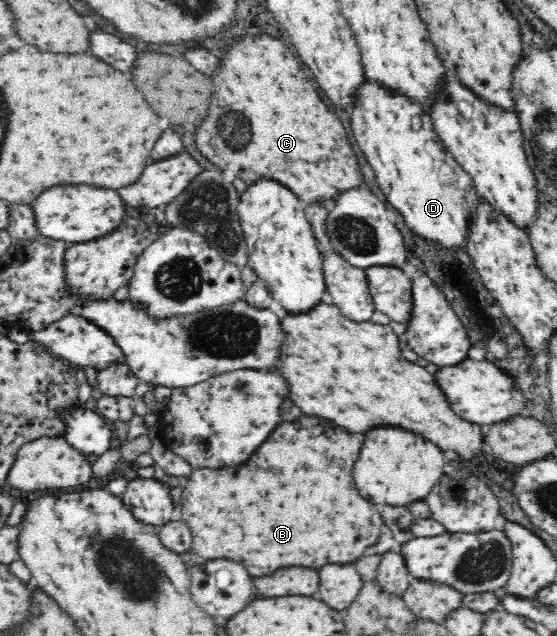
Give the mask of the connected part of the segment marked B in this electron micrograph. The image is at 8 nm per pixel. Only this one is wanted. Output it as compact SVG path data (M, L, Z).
M302 417L302 419L296 419L294 423L282 423L278 427L276 433L272 433L268 437L268 441L256 451L256 455L252 455L252 459L248 459L244 465L240 467L226 467L226 469L193 469L192 473L188 476L188 485L184 489L184 495L182 495L182 519L188 523L192 535L194 535L194 551L198 555L202 555L204 559L232 559L232 561L238 561L242 563L248 573L252 573L254 577L260 577L264 573L276 573L278 569L282 567L310 567L310 569L320 569L328 563L336 563L336 565L344 565L344 563L352 563L356 559L360 559L364 553L366 553L366 547L372 545L374 547L380 537L380 527L384 525L382 523L382 517L380 513L374 509L374 505L370 505L366 499L362 499L356 491L356 485L354 485L354 465L356 465L356 459L360 455L360 449L364 445L366 437L362 433L346 433L346 431L340 431L340 427L336 427L334 423L328 423L324 419L318 419L318 417Z

